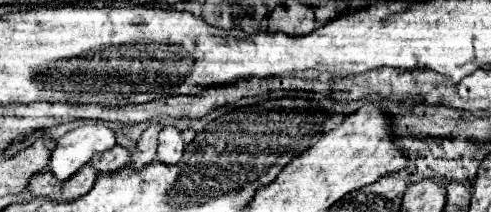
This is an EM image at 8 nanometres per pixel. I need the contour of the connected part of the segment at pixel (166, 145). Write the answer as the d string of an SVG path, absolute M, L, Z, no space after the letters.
M166 127L158 135L158 153L156 159L166 165L176 165L184 153L184 141L180 131L174 127Z

